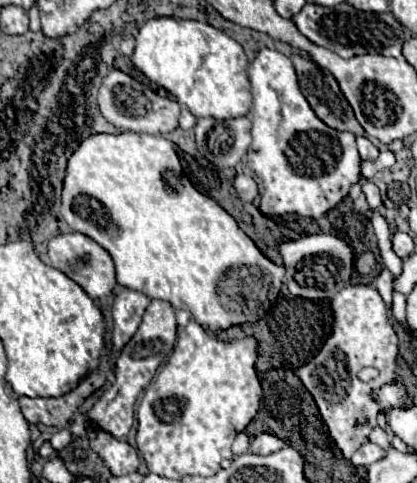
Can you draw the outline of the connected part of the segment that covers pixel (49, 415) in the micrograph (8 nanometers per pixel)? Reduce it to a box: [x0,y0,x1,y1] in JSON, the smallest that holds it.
[18,373,106,427]

